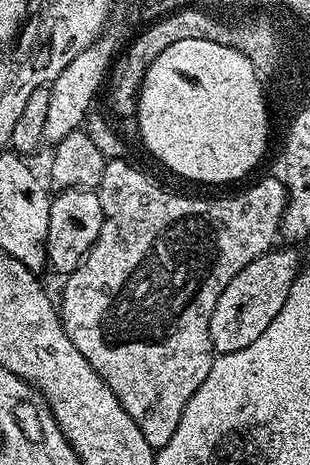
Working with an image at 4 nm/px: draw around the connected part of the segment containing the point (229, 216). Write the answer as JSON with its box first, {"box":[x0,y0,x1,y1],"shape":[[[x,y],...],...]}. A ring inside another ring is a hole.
{"box":[58,158,288,449],"shape":[[[127,158],[110,159],[105,162],[104,172],[100,178],[98,194],[102,201],[102,229],[98,233],[98,241],[94,241],[92,248],[88,250],[87,257],[63,280],[64,292],[58,295],[58,314],[60,322],[64,324],[64,332],[70,341],[74,343],[74,349],[86,357],[86,361],[102,377],[118,397],[122,409],[136,422],[138,429],[146,437],[146,441],[153,449],[159,449],[170,441],[174,435],[174,429],[178,427],[178,421],[198,385],[206,381],[206,373],[210,373],[214,352],[210,341],[210,317],[214,313],[214,305],[218,305],[218,297],[222,297],[222,289],[250,265],[258,257],[262,257],[266,252],[273,250],[280,234],[280,222],[282,213],[286,209],[288,200],[288,190],[284,188],[283,178],[260,179],[253,187],[248,187],[245,191],[240,191],[237,195],[232,195],[229,199],[191,199],[188,195],[175,195],[172,191],[167,191],[164,187],[159,187],[150,176],[144,171],[139,171],[134,164],[128,163]]]}

